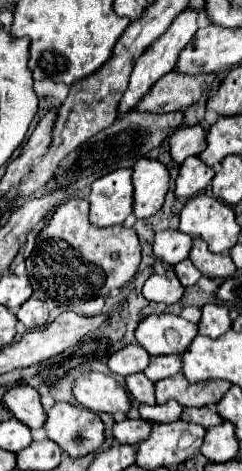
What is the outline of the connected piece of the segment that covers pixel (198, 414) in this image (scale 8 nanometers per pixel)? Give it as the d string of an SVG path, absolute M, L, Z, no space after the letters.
M205 406L205 408L185 408L183 412L185 414L181 416L181 420L197 422L197 424L201 424L207 430L223 422L223 418L217 414L217 410L215 408L209 408L209 406Z

